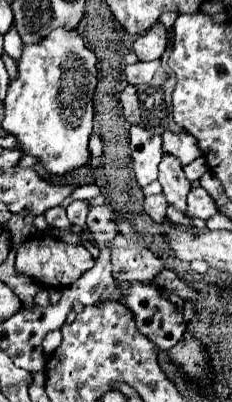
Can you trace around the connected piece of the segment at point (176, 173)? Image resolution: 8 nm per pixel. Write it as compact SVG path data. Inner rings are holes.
M162 154L162 162L158 166L158 182L164 188L164 196L172 202L180 212L186 214L186 194L190 190L190 180L182 172L182 164L172 154Z

